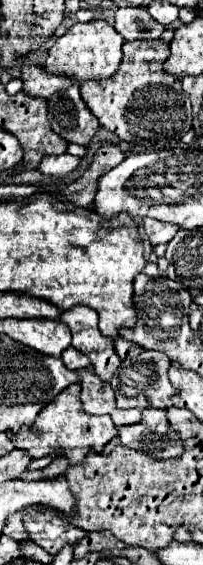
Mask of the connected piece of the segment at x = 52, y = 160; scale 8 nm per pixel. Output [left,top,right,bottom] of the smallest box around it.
[39,152,81,176]

